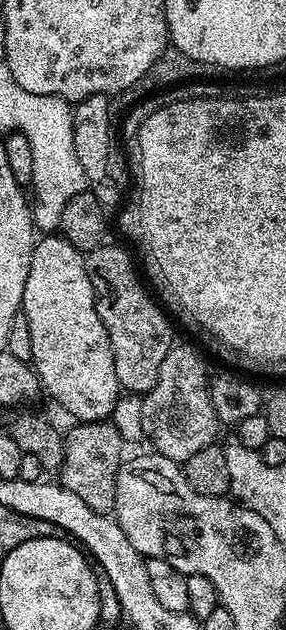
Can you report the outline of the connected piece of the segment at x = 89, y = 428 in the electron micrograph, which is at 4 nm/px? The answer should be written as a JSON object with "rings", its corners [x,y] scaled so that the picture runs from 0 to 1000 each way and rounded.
{"rings":[[[381,665],[273,670],[255,676],[262,679],[245,687],[234,684],[224,692],[231,713],[210,744],[210,754],[217,754],[210,767],[220,775],[234,775],[252,784],[266,784],[266,790],[280,790],[329,813],[395,814],[399,798],[406,797],[406,752],[434,730],[434,722],[427,724],[434,703],[423,689]]]}

